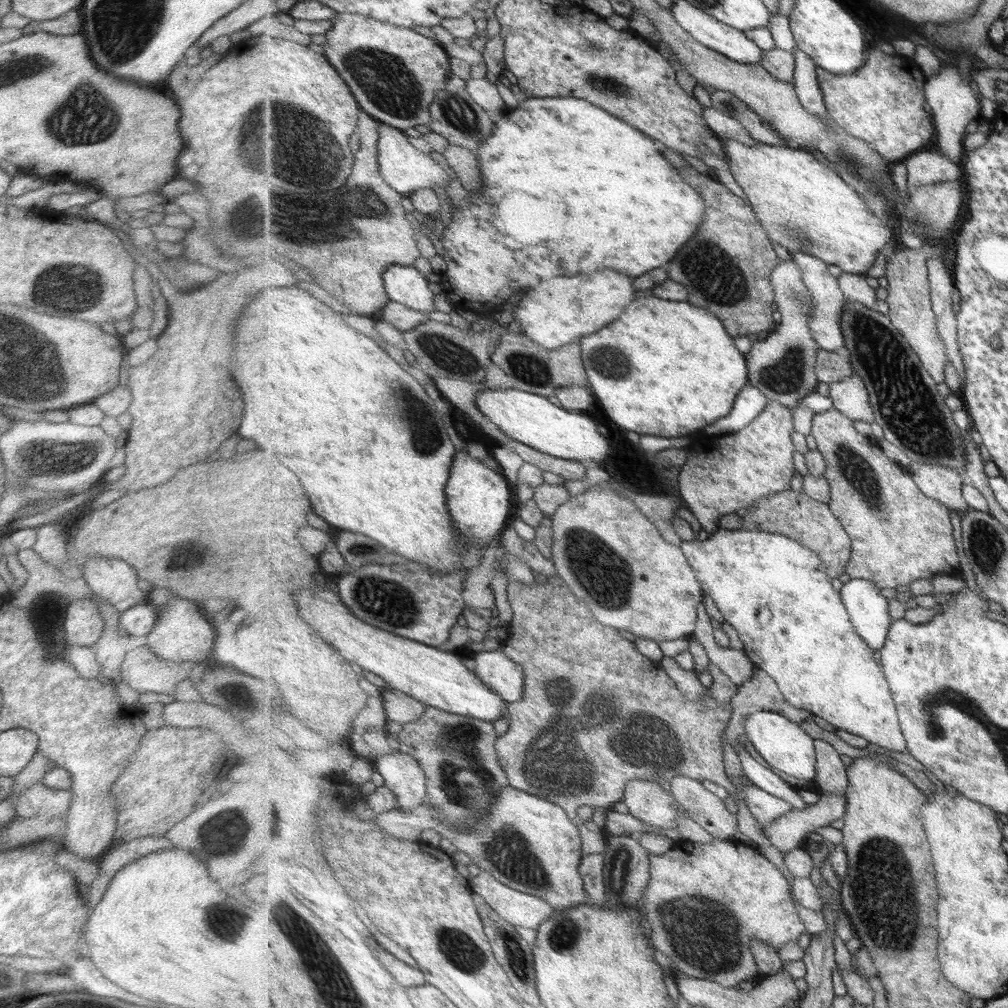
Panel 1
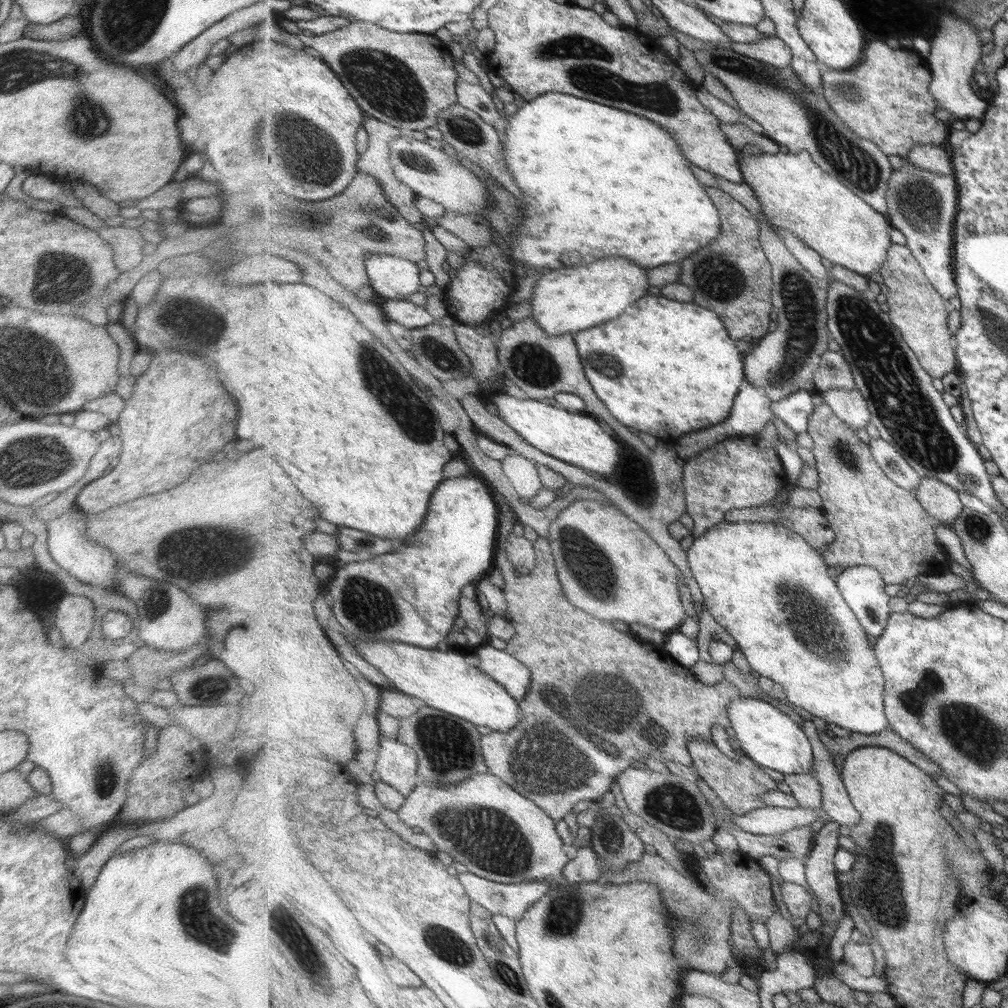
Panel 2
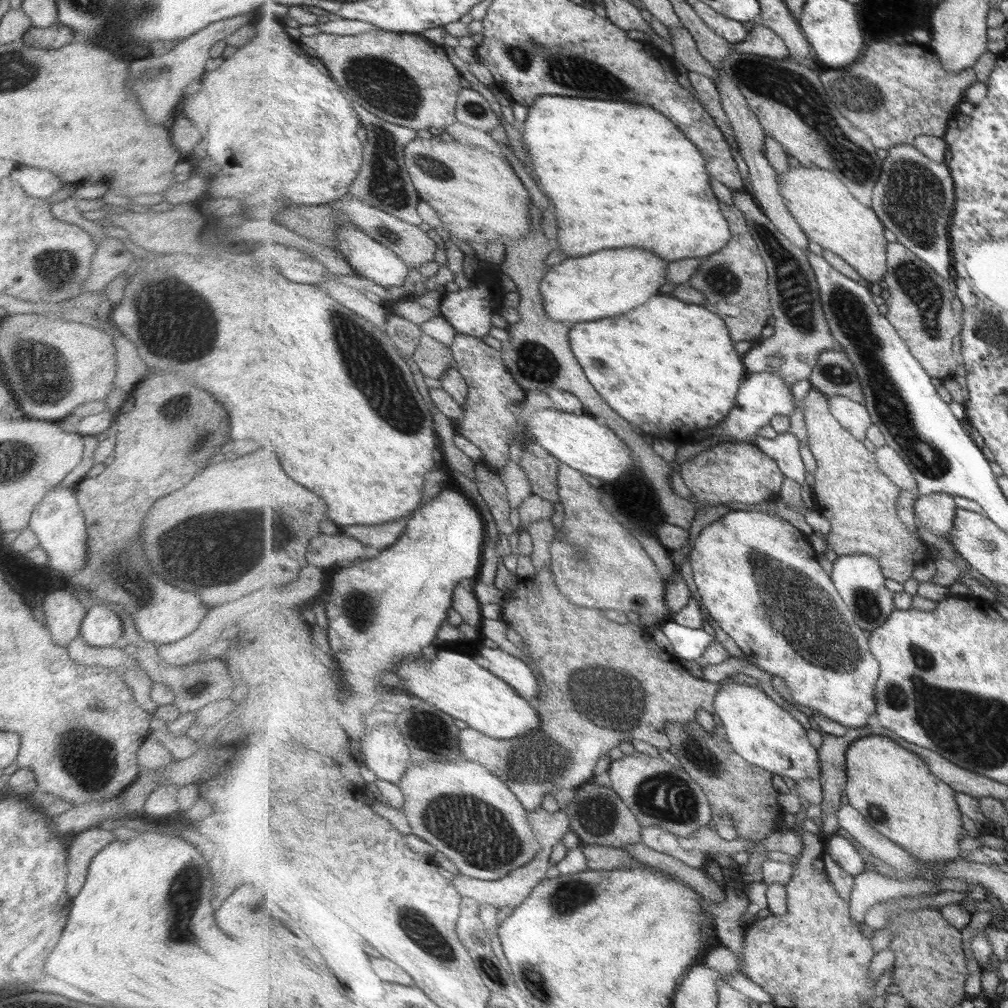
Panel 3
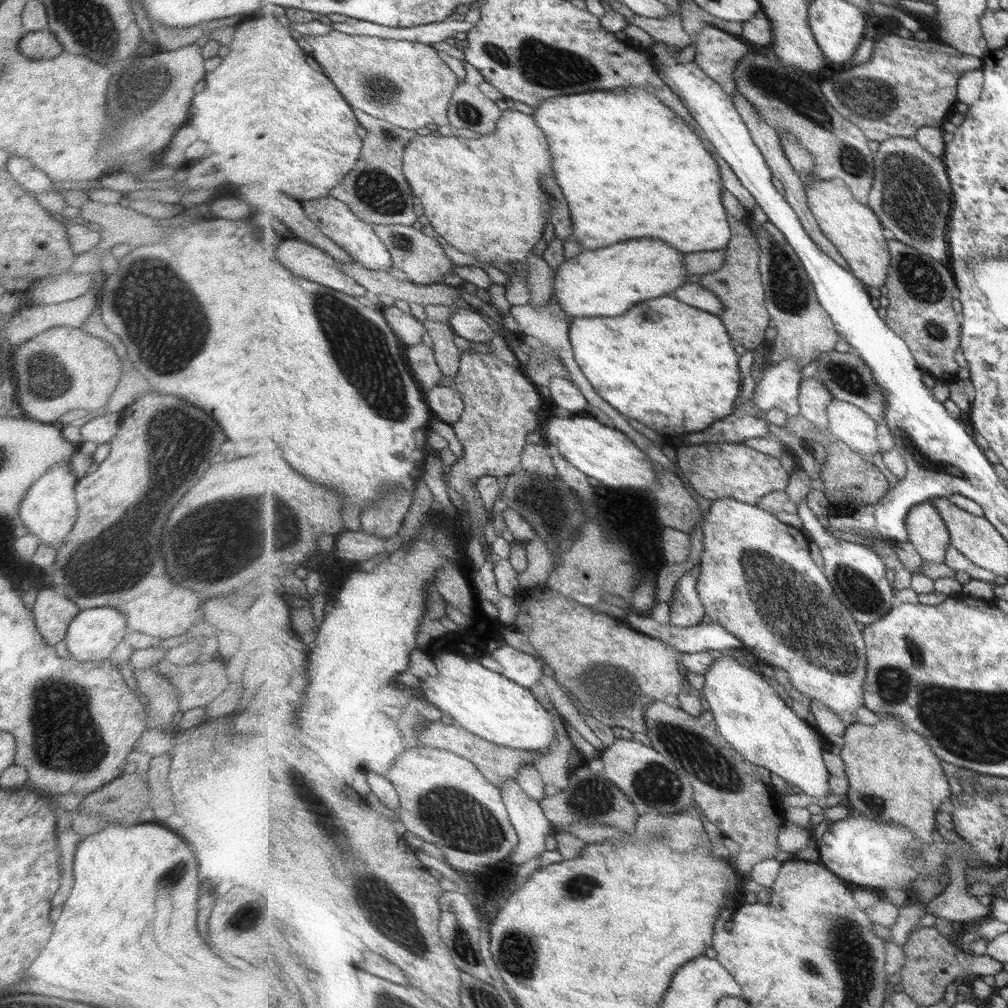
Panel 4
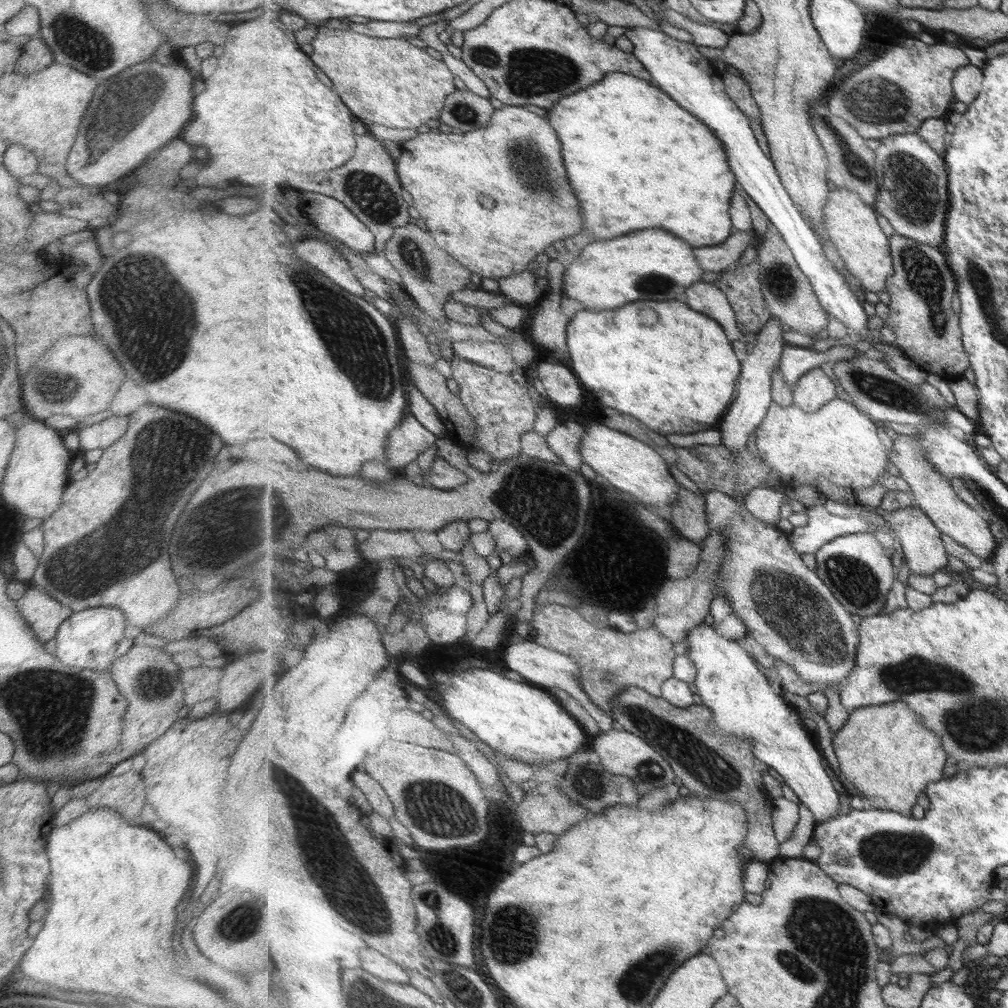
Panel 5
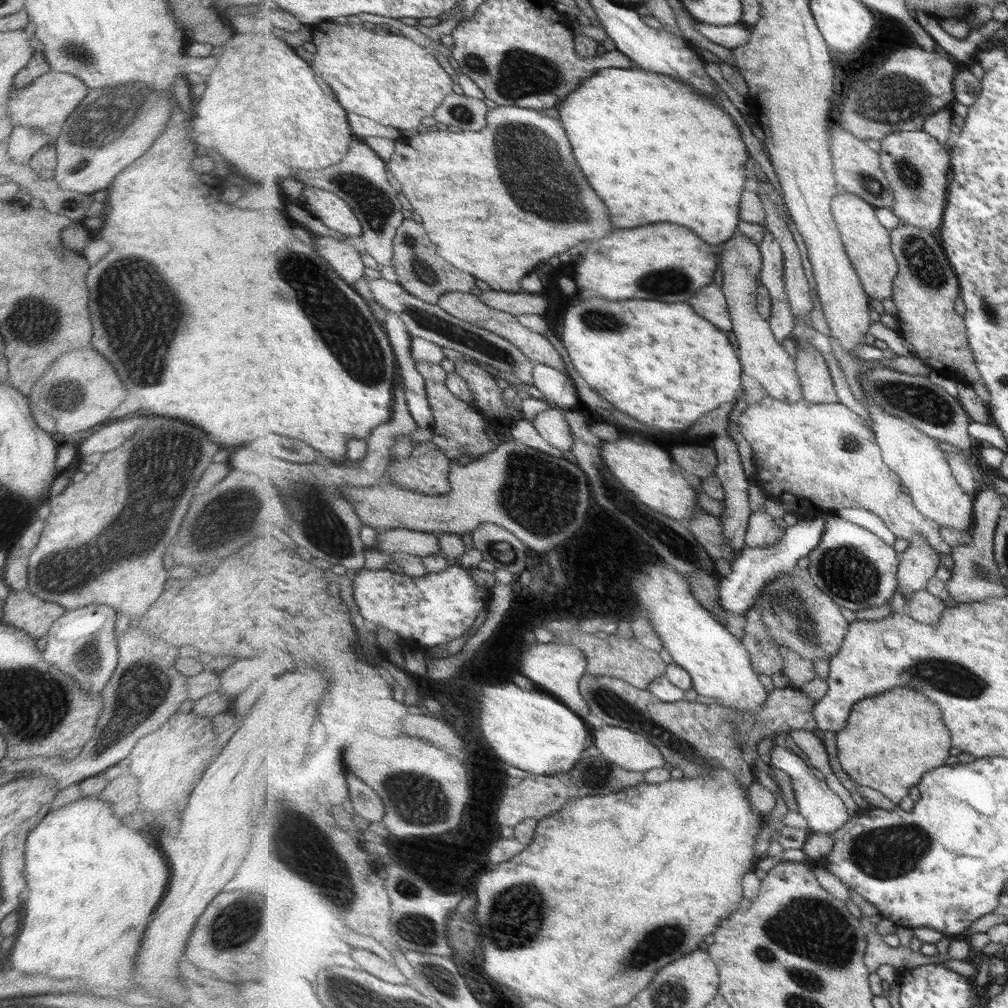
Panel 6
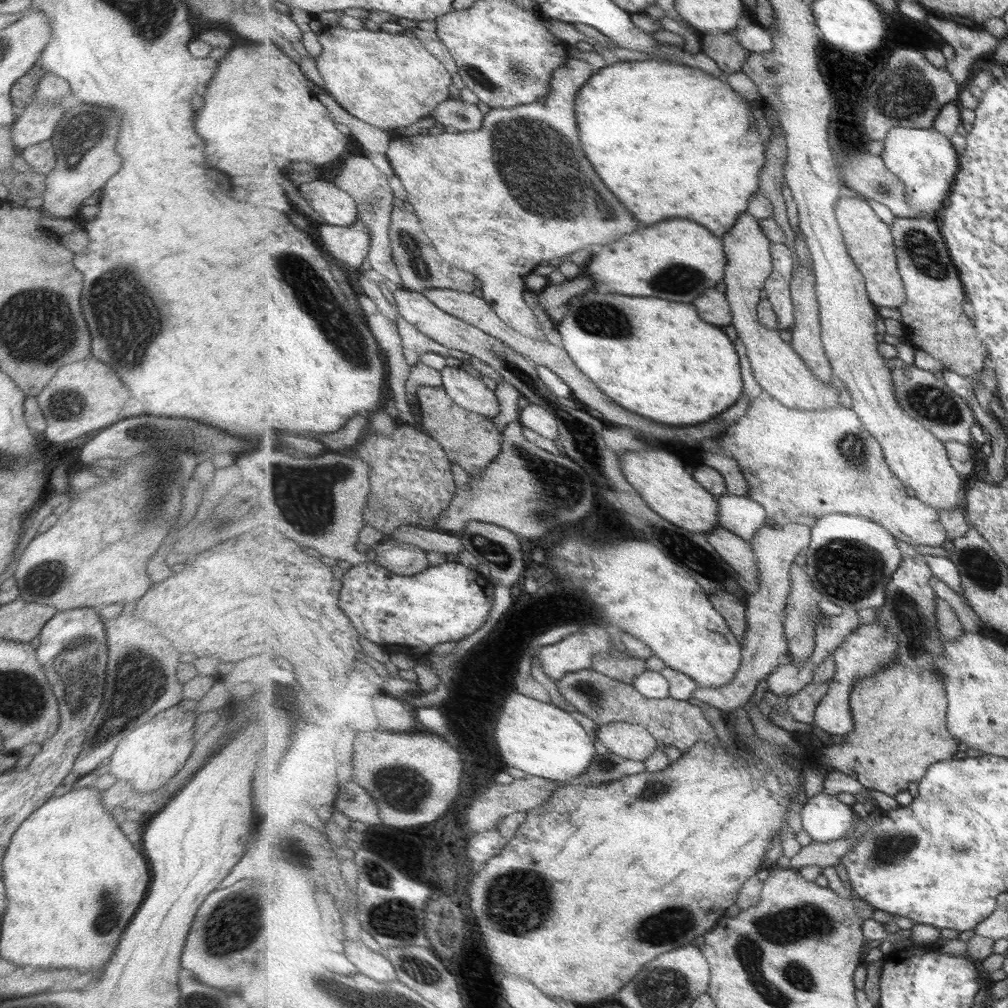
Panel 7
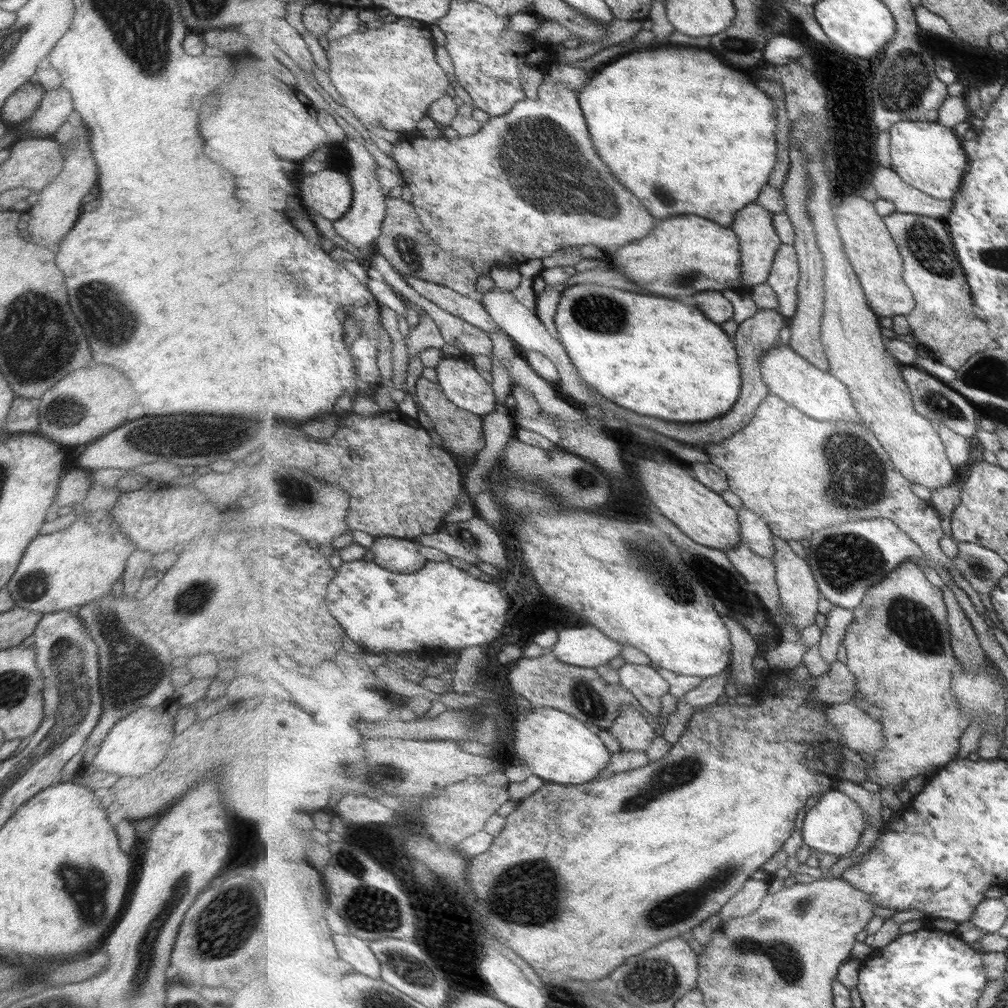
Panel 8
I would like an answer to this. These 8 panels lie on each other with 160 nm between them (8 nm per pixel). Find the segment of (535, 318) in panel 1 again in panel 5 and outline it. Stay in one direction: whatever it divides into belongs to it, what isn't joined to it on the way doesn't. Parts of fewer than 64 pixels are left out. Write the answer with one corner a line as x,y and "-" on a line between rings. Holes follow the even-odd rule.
659,228
589,244
573,262
567,264
565,296
581,302
585,309
621,308
623,304
641,298
687,302
688,289
701,280
705,271
695,256
695,249
683,238

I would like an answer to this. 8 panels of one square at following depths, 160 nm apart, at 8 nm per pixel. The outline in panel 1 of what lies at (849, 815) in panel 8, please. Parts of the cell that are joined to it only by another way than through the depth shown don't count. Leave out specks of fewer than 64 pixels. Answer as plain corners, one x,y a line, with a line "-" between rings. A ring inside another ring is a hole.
755,712
746,722
746,734
758,753
776,772
782,771
801,780
814,781
817,776
815,741
803,726
777,712

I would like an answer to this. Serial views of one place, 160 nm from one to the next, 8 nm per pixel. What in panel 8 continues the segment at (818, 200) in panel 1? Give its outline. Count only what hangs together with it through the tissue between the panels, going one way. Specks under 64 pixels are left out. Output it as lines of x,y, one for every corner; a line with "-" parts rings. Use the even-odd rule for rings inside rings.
857,196
845,198
836,216
839,235
871,309
880,317
907,316
916,309
916,300
904,279
904,258
884,218
877,214
873,203

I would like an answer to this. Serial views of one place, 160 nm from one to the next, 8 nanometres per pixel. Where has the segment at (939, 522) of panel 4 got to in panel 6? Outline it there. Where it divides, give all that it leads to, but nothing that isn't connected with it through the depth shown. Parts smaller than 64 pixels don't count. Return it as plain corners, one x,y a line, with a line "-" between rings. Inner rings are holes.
920,532
910,543
901,553
901,563
898,568
898,586
907,603
914,598
916,592
928,588
940,564
938,553

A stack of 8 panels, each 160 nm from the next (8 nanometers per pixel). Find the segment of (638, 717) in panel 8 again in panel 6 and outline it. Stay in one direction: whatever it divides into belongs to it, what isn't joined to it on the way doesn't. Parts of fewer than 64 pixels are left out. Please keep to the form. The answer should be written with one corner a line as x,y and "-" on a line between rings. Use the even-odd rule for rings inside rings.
603,725
592,730
593,745
625,770
644,772
667,766
663,753
645,736
632,730

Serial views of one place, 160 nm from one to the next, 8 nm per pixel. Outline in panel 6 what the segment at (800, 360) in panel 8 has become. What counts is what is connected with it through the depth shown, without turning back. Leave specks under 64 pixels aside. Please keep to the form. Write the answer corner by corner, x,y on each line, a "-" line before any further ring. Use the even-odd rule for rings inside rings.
736,234
732,240
721,243
720,268
722,269
722,288
737,336
744,372
755,378
777,400
787,404
795,404
804,400
802,378
798,373
798,366
794,356
786,346
774,335
771,323
763,317
757,308
757,295
761,285
764,265
762,246
747,236

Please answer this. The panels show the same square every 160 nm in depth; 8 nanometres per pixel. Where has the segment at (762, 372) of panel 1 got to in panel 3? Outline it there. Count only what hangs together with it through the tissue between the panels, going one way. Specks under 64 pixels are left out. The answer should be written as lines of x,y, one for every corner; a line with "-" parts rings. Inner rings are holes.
735,190
733,196
735,206
745,213
749,232
766,262
771,309
775,318
774,334
750,349
743,356
743,362
747,364
749,374
768,372
782,376
785,382
794,385
800,380
809,379
823,352
832,351
839,342
827,320
818,278
805,250
783,236
783,232
771,222
747,191

